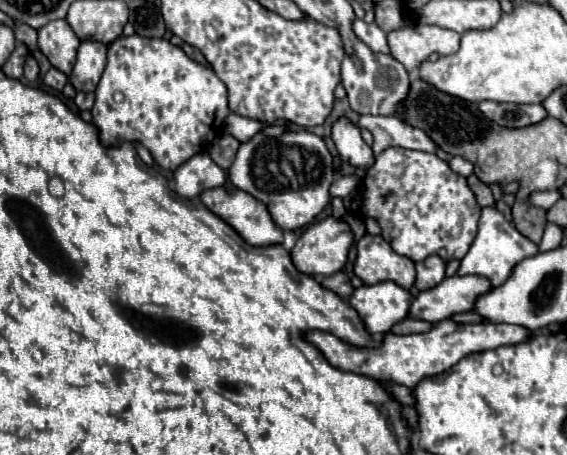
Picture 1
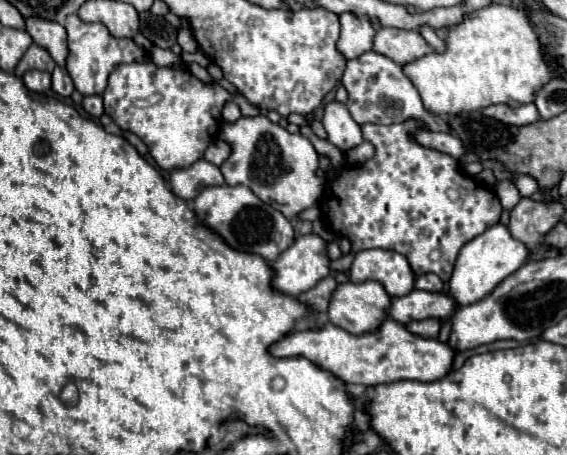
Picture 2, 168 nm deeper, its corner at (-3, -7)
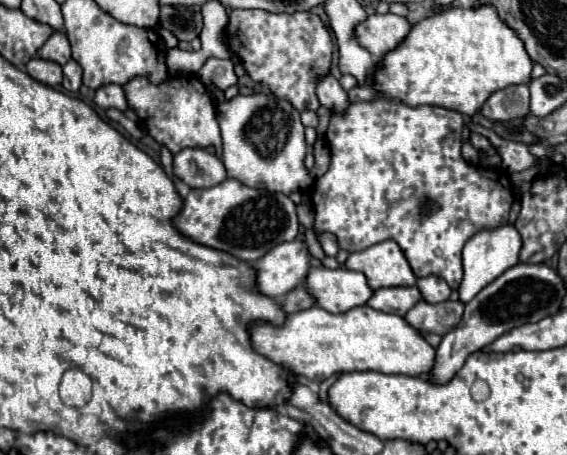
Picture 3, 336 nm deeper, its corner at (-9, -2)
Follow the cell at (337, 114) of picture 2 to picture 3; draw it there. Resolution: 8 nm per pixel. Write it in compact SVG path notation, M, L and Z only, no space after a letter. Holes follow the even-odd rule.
M331 73L321 75L315 87L317 87L319 103L329 107L333 113L343 113L349 107L349 99L347 99L345 89L339 85L339 81Z

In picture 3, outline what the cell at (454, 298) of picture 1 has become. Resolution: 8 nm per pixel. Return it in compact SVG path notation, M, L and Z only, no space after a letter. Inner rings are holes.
M385 287L385 289L373 291L367 305L371 309L383 311L383 313L395 313L403 317L419 299L421 299L421 293L417 287Z

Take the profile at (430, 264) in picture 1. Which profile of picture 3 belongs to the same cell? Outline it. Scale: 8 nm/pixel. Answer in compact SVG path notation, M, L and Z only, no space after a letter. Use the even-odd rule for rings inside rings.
M435 275L419 279L417 287L419 287L419 291L421 291L421 295L423 295L423 299L427 303L443 303L451 295L451 287L443 279L439 279Z

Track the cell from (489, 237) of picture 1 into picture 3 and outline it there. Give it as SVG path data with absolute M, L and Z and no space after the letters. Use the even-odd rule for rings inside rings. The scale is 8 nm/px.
M513 225L487 229L487 231L479 231L477 235L473 235L463 247L465 275L463 275L463 283L459 287L461 301L469 303L483 287L487 287L487 283L495 281L499 275L503 275L503 271L517 265L519 263L519 249L521 249L521 239L519 239L519 233L515 231Z

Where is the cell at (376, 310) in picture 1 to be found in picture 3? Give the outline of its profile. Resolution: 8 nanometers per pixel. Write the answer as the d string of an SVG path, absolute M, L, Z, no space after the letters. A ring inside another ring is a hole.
M309 267L303 279L303 287L313 297L315 305L329 313L345 313L353 307L365 305L373 295L365 275L345 267Z

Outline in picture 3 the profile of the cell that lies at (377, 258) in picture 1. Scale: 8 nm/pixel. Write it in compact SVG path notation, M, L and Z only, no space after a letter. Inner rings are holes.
M389 239L351 253L345 261L345 267L363 273L371 289L415 285L417 281L399 245Z

